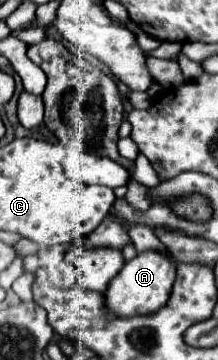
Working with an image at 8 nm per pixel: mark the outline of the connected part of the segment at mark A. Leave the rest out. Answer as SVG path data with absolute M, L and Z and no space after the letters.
M146 250L136 254L132 260L124 264L118 276L112 278L106 290L106 310L110 316L136 316L136 314L152 314L162 308L168 298L176 278L176 262L170 254L160 250Z

